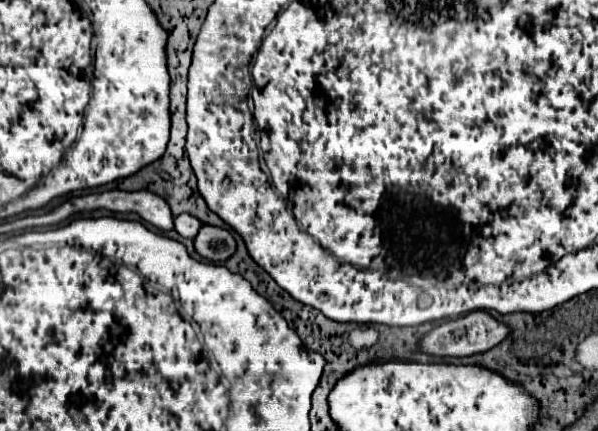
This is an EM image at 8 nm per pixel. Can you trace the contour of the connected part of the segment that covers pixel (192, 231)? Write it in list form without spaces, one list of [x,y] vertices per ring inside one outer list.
[[[179,214],[179,216],[175,216],[175,222],[173,222],[175,232],[183,238],[193,238],[199,232],[199,226],[201,226],[201,222],[191,214]]]

